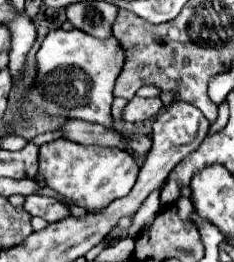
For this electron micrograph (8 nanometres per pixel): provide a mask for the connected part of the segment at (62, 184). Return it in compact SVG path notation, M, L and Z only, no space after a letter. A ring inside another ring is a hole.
M64 139L40 145L38 177L42 177L50 189L74 201L78 207L84 207L88 213L100 213L114 199L128 195L136 183L138 171L140 167L132 155L118 147L86 147Z

